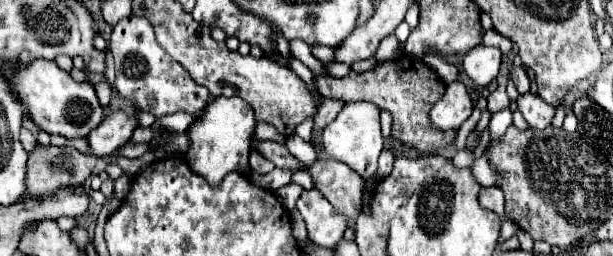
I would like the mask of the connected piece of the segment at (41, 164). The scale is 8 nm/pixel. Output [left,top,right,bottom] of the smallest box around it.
[25,142,95,198]

